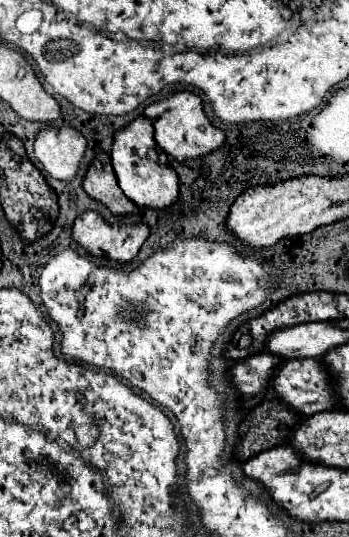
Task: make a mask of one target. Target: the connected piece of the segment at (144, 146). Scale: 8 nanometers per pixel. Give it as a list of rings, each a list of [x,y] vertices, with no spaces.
[[[138,116],[114,134],[114,144],[110,152],[112,168],[122,192],[138,206],[164,208],[170,206],[178,196],[178,176],[170,164],[164,164],[160,160],[160,156],[166,154],[154,140],[154,120],[146,116]]]

